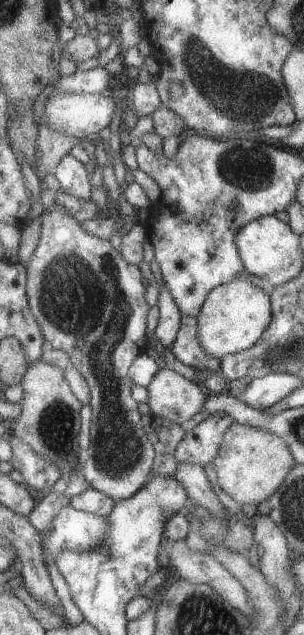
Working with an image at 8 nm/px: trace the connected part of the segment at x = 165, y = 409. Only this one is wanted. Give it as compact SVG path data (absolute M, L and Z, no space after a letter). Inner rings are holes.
M167 368L159 369L145 388L149 411L176 425L186 423L200 411L207 393L202 385Z

